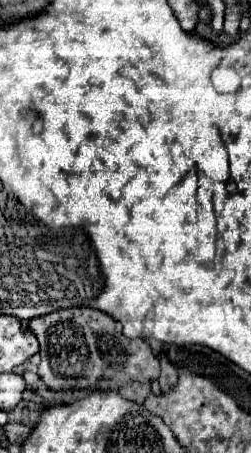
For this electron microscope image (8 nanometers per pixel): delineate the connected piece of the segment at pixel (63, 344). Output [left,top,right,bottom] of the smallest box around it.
[29,307,159,391]

